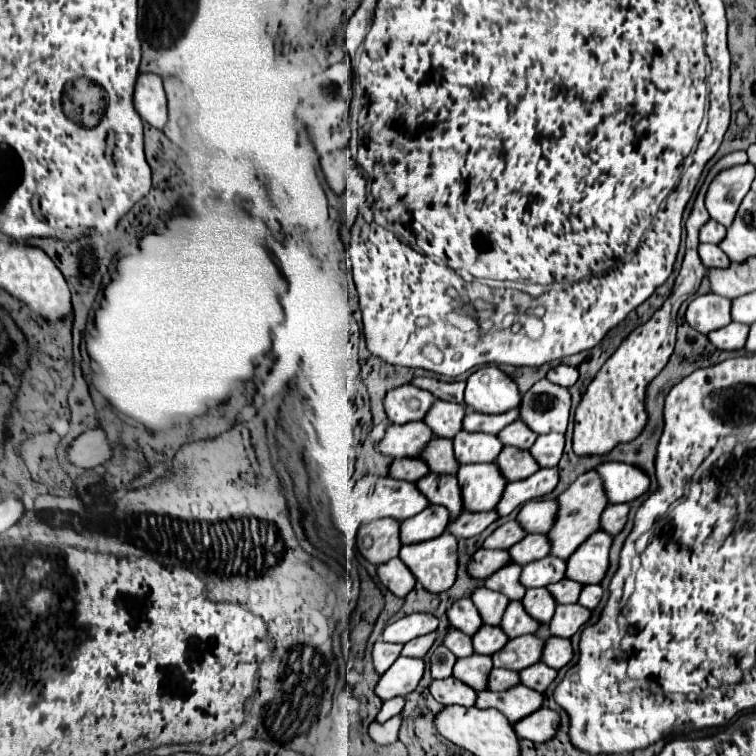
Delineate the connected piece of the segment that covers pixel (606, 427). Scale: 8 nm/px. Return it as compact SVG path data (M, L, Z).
M735 150L731 154L725 154L711 170L709 176L691 208L691 214L685 222L687 226L687 242L685 242L685 258L683 258L683 266L679 270L679 276L675 278L673 284L673 292L671 296L665 300L665 304L641 326L637 326L629 336L625 336L625 340L619 344L619 348L613 352L613 356L603 364L603 368L597 372L595 380L589 384L589 388L585 390L585 396L581 396L581 402L575 410L575 434L573 434L573 450L575 454L583 456L583 454L605 454L609 452L615 444L619 442L629 442L637 436L637 432L641 432L641 428L645 426L647 414L645 414L645 386L663 370L663 366L667 364L671 352L673 352L673 344L675 344L675 332L677 332L677 310L679 306L697 292L703 276L705 276L705 266L699 260L697 254L697 244L699 244L699 228L709 220L709 212L705 210L703 204L703 194L707 184L711 182L711 178L729 166L735 164L743 164L747 162L747 154L745 150Z

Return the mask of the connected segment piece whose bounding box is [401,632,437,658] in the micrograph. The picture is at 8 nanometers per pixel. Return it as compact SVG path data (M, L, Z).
M431 632L431 634L425 634L425 636L419 636L419 638L413 638L409 640L407 644L403 644L403 650L401 650L401 656L409 656L409 658L423 658L427 654L427 650L431 648L431 644L435 642L437 634Z

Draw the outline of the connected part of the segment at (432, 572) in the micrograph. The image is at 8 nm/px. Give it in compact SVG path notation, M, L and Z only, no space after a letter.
M441 534L439 538L421 544L403 546L399 558L425 590L449 590L457 572L457 538L451 534Z

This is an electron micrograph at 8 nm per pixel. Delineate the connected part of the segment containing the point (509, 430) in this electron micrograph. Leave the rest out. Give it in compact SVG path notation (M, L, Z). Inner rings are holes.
M515 420L513 424L509 424L507 428L503 428L497 438L501 440L503 446L513 446L513 448L521 448L521 450L529 450L533 446L533 442L537 440L535 432L529 432L529 428L525 426L525 422Z

